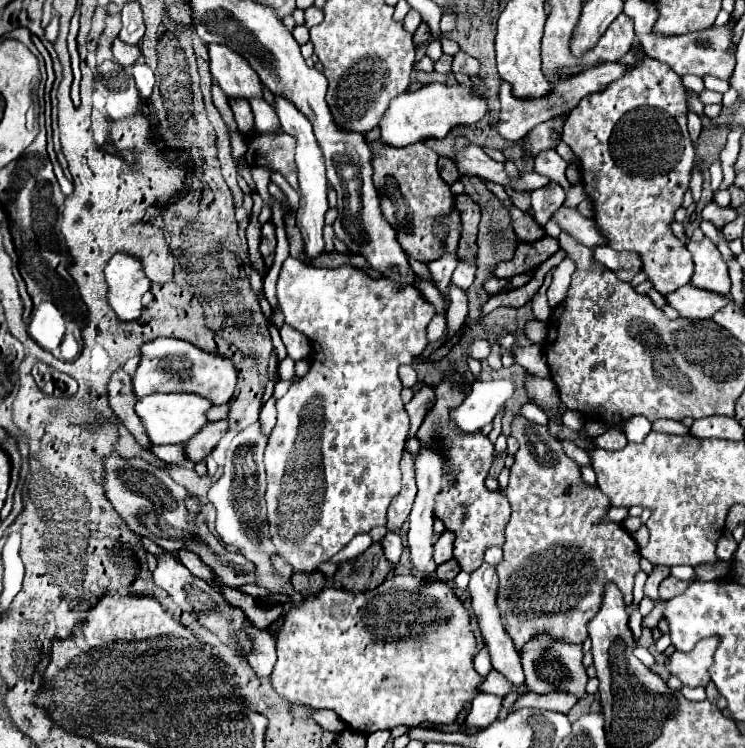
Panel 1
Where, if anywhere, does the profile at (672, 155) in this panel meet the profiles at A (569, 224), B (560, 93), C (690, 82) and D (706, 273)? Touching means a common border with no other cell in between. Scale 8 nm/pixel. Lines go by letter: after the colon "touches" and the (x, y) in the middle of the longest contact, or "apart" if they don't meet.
A: touches (601, 231)
B: touches (598, 91)
C: touches (682, 83)
D: touches (692, 261)

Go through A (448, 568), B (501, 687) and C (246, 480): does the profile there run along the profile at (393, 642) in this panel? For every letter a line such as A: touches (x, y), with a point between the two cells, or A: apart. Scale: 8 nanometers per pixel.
A: touches (433, 580)
B: touches (479, 685)
C: touches (297, 605)

